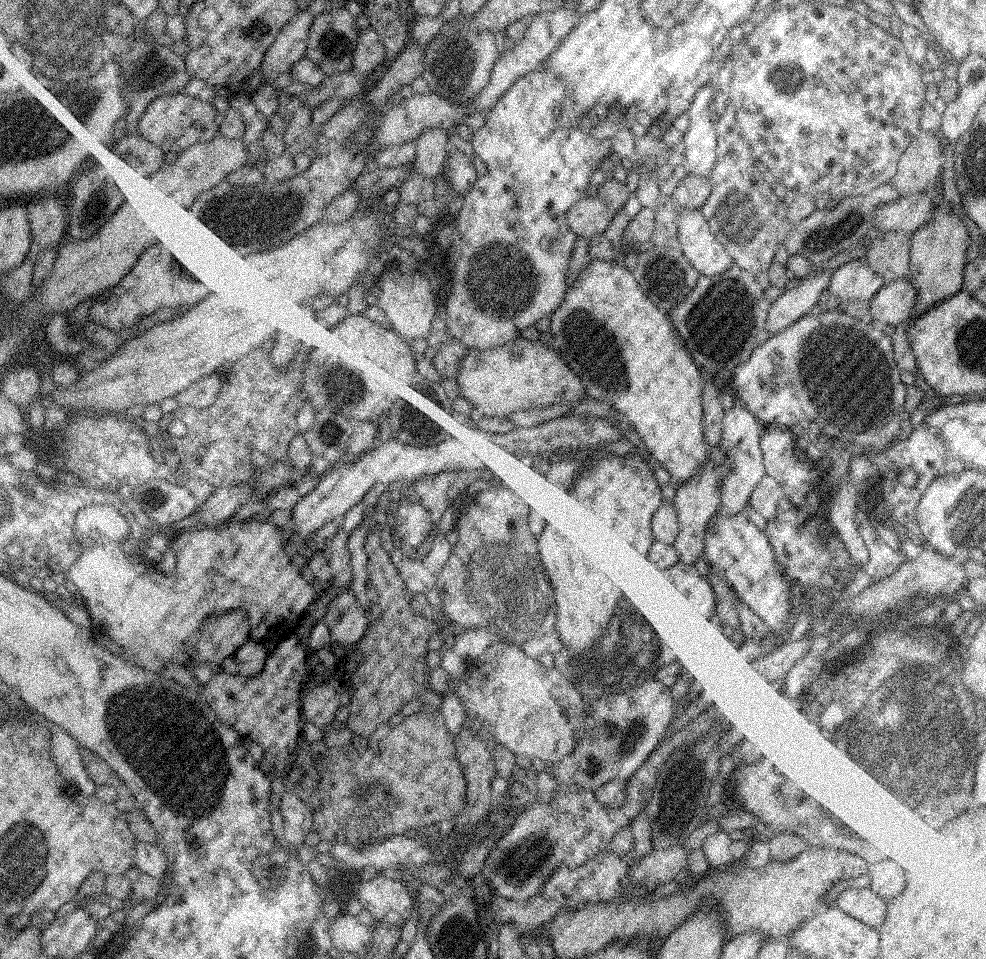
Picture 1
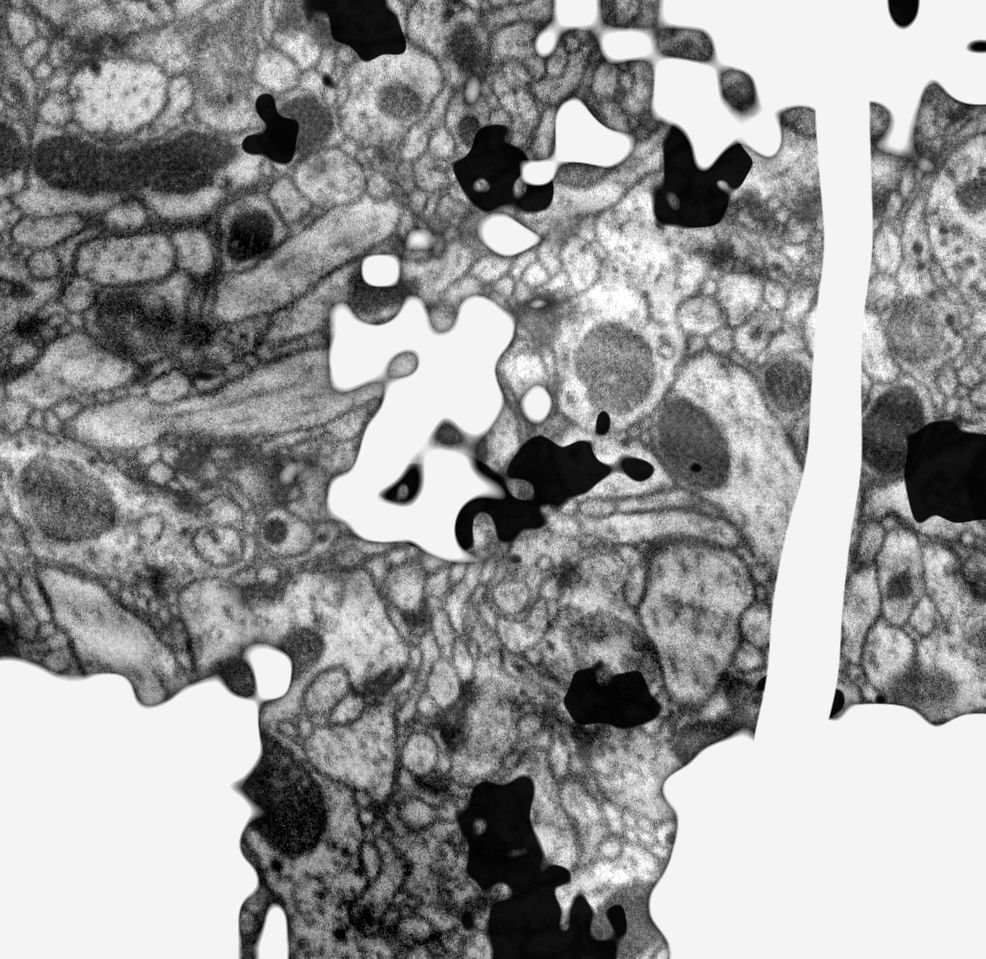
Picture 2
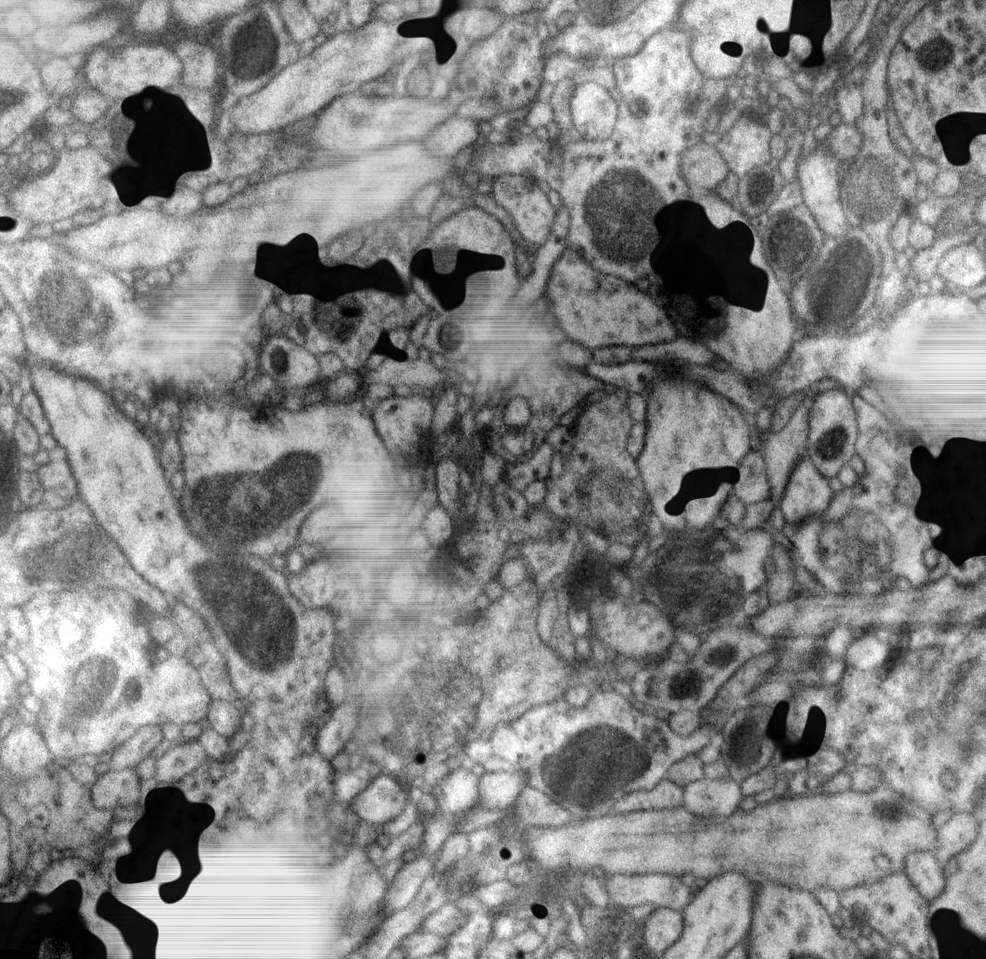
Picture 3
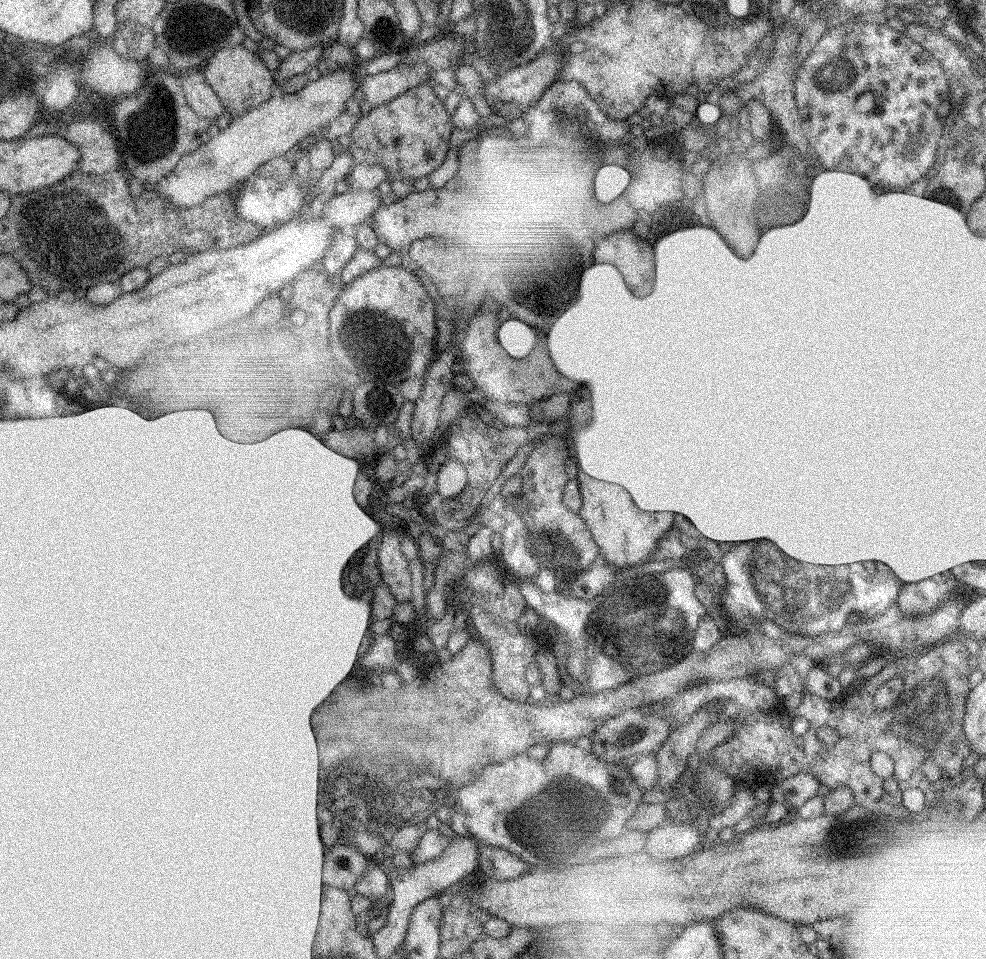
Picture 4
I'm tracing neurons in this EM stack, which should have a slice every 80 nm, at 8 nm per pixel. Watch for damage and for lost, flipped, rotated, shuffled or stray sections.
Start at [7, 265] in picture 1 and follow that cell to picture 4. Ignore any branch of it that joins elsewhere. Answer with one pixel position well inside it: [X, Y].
[20, 167]

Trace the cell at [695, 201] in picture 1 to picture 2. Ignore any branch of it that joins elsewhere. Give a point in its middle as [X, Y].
[878, 292]

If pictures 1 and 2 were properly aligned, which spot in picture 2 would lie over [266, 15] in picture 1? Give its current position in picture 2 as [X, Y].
[415, 89]

